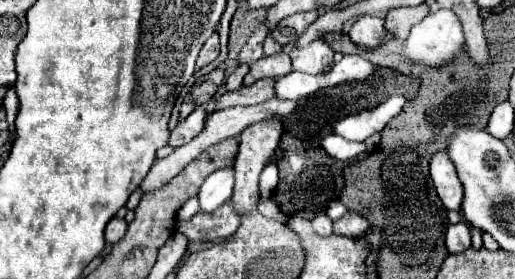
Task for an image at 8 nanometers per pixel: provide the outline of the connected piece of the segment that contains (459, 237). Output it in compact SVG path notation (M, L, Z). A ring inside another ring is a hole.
M458 222L458 224L452 224L446 232L446 248L452 252L452 254L458 254L458 252L464 252L470 248L470 228L468 224L464 222Z

